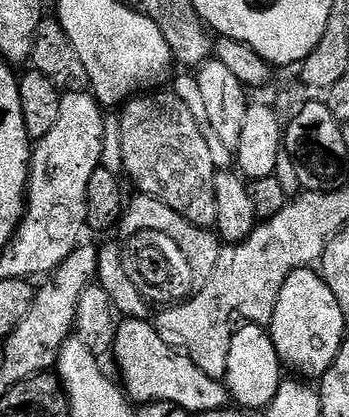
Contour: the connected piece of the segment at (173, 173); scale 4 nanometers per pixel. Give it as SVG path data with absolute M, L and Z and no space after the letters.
M154 90L149 94L139 94L121 105L122 117L118 120L116 135L120 149L120 164L130 175L137 191L144 196L151 196L164 206L170 206L188 222L201 228L214 228L216 222L216 202L214 201L214 174L212 150L208 150L208 142L204 142L204 134L200 134L200 126L196 126L196 118L192 118L192 110L184 106L184 102L172 90Z

